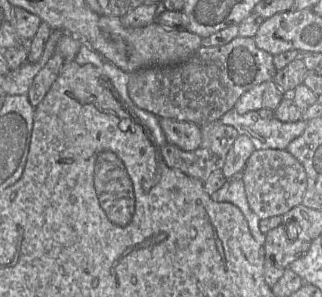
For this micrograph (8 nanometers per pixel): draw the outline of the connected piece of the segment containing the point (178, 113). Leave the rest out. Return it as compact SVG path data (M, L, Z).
M239 35L225 45L203 47L177 65L153 65L133 73L128 92L134 104L157 117L193 122L199 126L219 120L251 88L274 79L273 55L257 47L253 37Z

